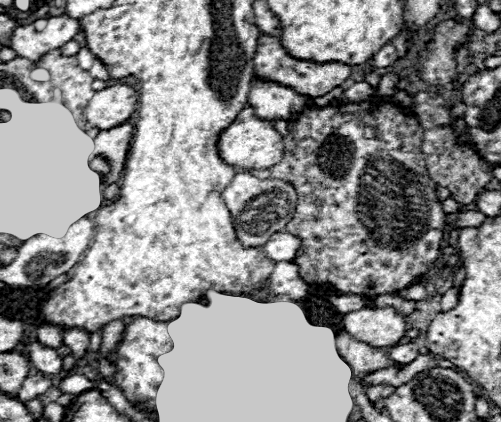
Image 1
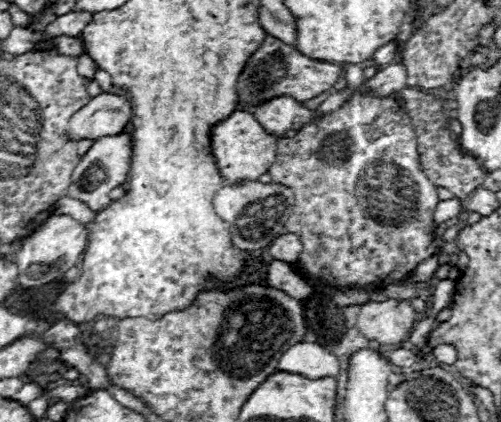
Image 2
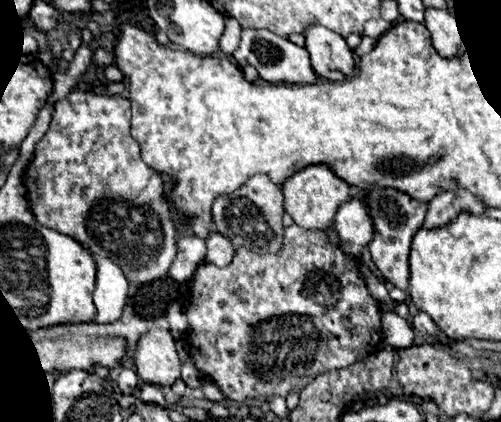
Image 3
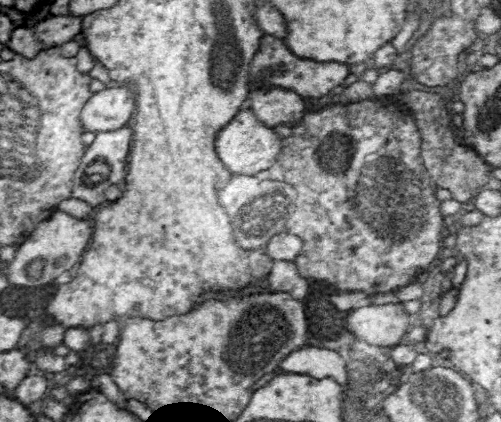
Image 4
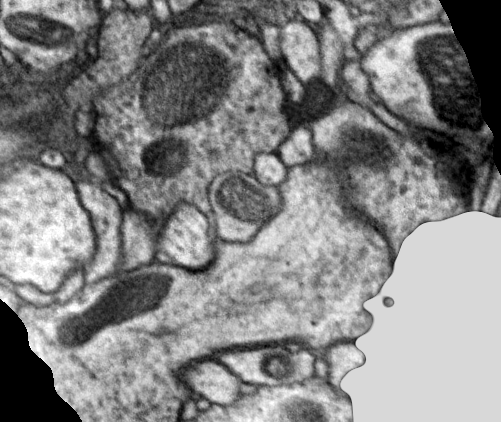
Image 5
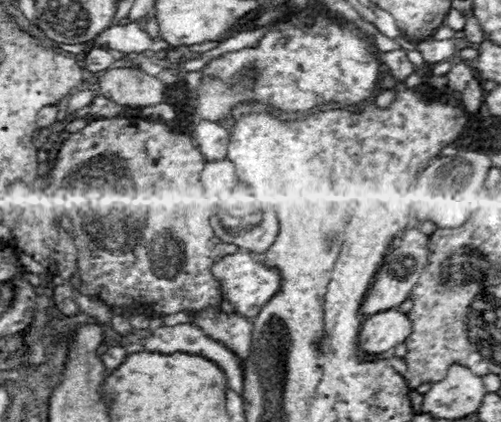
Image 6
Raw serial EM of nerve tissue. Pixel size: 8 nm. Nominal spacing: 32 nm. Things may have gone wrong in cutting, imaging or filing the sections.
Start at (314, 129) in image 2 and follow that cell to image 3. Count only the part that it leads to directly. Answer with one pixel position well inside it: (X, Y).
(263, 328)

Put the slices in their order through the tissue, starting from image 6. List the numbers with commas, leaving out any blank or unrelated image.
6, 5, 1, 4, 3, 2

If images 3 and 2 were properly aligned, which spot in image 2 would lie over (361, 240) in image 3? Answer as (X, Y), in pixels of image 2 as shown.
(294, 105)

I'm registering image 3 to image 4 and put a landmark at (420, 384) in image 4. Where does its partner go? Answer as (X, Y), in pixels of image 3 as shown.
(101, 402)

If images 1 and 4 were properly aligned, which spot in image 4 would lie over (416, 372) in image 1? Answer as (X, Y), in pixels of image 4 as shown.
(416, 372)

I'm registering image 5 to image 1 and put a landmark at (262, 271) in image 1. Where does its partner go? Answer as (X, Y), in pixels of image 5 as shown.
(299, 174)

